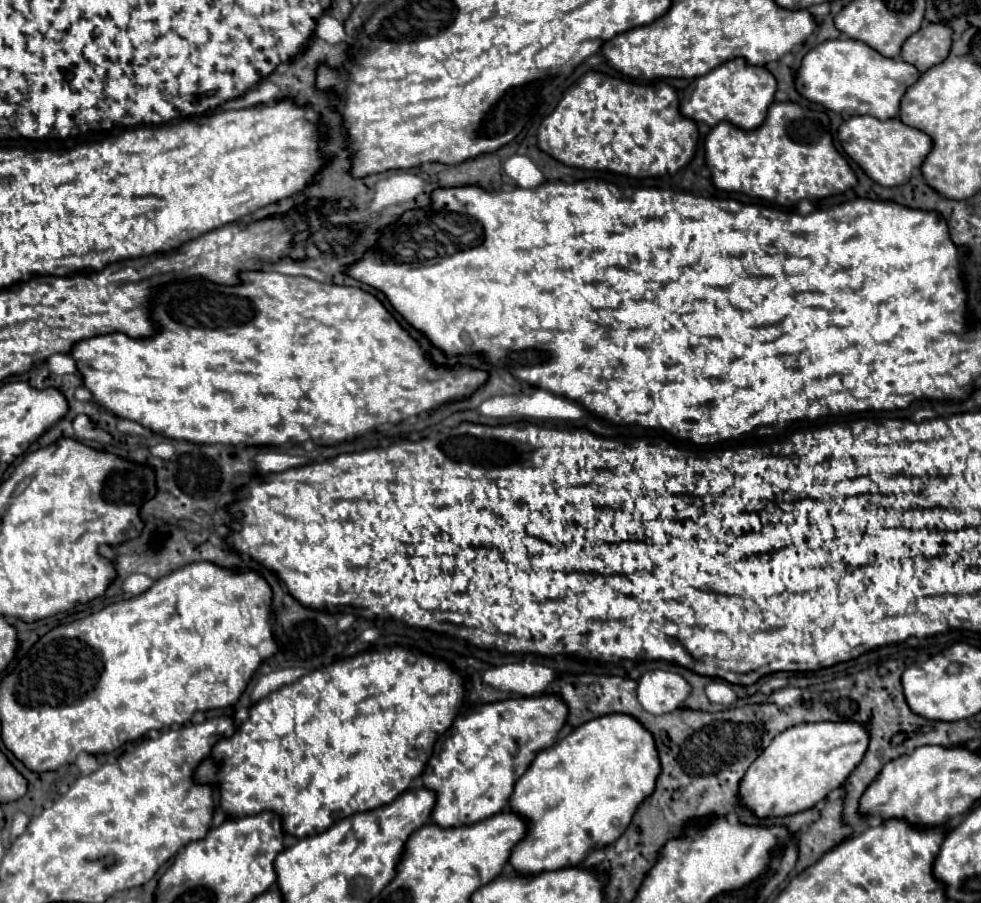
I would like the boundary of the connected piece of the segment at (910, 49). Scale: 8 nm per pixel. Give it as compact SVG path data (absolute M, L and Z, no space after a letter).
M928 23L908 37L902 45L902 59L916 65L922 73L944 61L952 47L952 29L944 23Z

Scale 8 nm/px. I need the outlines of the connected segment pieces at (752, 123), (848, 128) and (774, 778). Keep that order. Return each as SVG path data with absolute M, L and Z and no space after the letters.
M732 59L704 77L696 77L686 89L680 103L680 111L684 117L692 121L702 121L710 127L720 121L728 121L740 129L756 129L764 123L770 103L774 101L776 79L766 67L750 65L746 59Z
M870 115L850 117L840 125L838 139L842 149L868 173L868 177L884 187L908 183L914 169L920 169L924 159L932 151L932 139L926 133L904 125L898 117L886 121Z
M854 721L800 723L772 739L772 745L750 765L740 783L742 803L758 817L784 817L814 807L826 795L844 785L868 751L870 731Z

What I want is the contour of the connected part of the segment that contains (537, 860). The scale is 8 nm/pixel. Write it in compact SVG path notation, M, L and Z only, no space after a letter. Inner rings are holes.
M610 713L576 727L572 733L556 741L552 749L540 751L528 771L520 777L520 781L516 781L516 789L508 801L512 811L530 821L530 829L512 851L512 867L524 875L572 867L582 863L590 851L614 843L632 821L638 805L656 789L660 773L662 763L654 735L632 715Z

